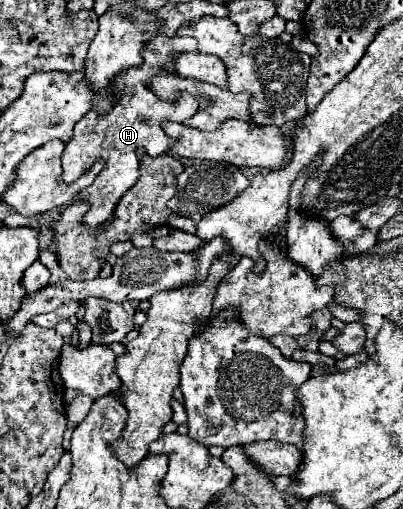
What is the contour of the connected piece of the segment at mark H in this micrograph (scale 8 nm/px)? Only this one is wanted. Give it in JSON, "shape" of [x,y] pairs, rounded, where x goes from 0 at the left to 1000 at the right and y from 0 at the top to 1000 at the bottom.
{"shape":[[[412,69],[377,73],[352,92],[352,112],[357,112],[352,132],[328,132],[328,139],[318,139],[318,147],[308,147],[308,155],[298,155],[298,163],[308,163],[308,179],[298,179],[298,194],[288,194],[288,210],[278,210],[278,218],[268,218],[268,226],[258,226],[258,234],[238,234],[238,226],[228,226],[228,218],[223,218],[189,242],[184,269],[174,273],[174,281],[164,285],[159,305],[154,305],[159,340],[149,344],[149,356],[184,360],[194,348],[218,340],[243,312],[258,316],[258,328],[243,340],[238,356],[223,367],[213,367],[208,375],[199,375],[199,387],[189,387],[189,395],[213,395],[223,403],[223,411],[203,426],[203,438],[213,446],[243,450],[243,446],[258,446],[263,438],[273,438],[283,411],[288,411],[293,395],[303,391],[308,375],[318,375],[347,344],[342,340],[347,312],[357,305],[392,308],[422,293],[427,273],[392,246],[402,238],[452,242],[491,218],[491,198],[471,187],[457,187],[437,202],[407,202],[402,194],[387,194],[387,187],[377,187],[377,179],[367,183],[367,175],[362,175],[362,159],[377,147],[387,147],[402,132],[417,143],[432,143],[432,132],[427,132],[432,104],[471,100],[471,96],[486,96],[486,81],[476,73],[412,73]]]}

